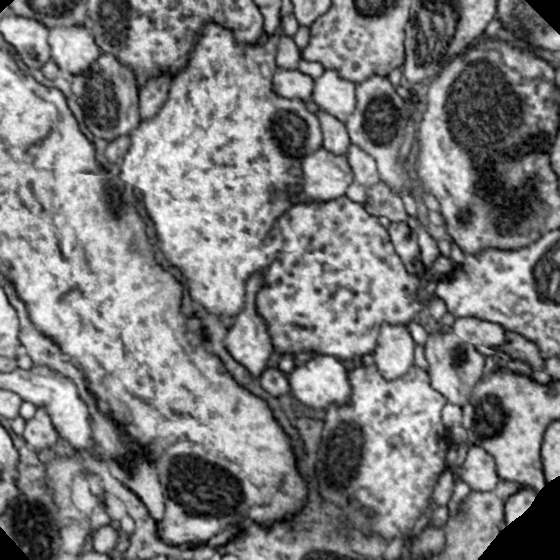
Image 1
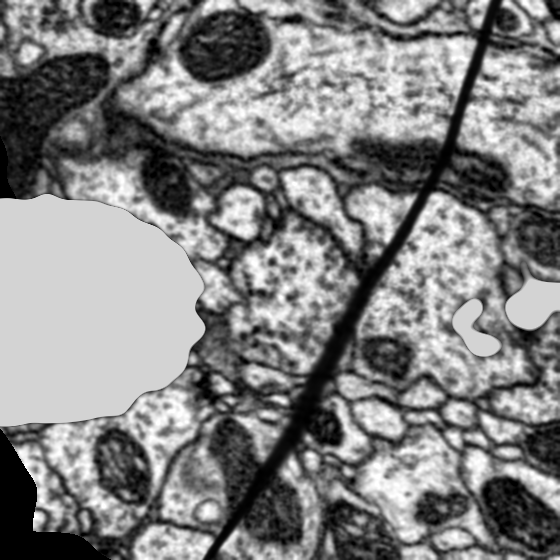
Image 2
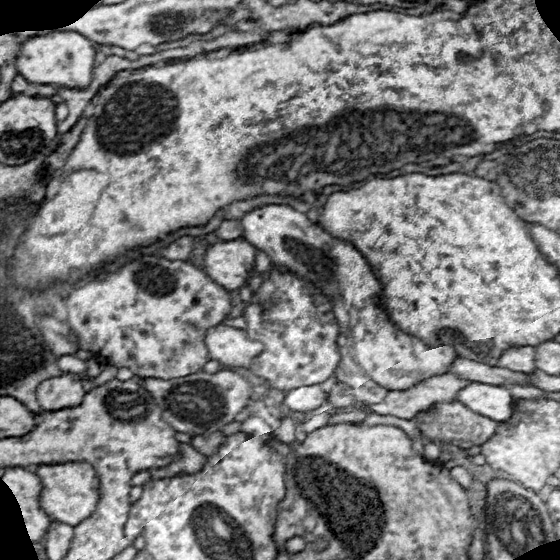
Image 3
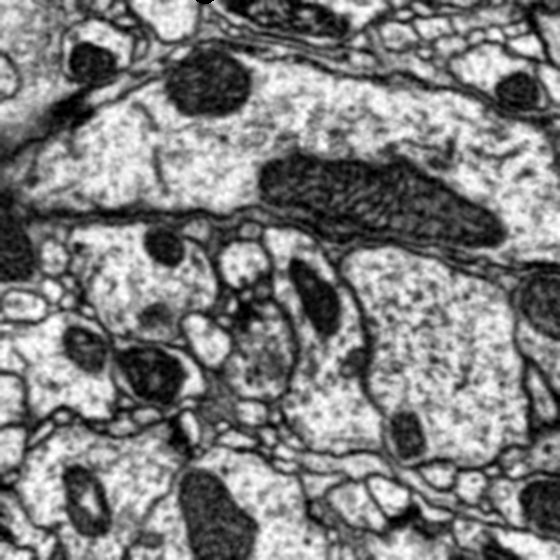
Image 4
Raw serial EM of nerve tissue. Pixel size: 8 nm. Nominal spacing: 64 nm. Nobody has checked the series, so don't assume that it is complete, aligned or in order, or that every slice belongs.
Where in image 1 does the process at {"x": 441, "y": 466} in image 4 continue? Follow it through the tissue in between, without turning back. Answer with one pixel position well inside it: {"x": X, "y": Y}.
{"x": 289, "y": 83}

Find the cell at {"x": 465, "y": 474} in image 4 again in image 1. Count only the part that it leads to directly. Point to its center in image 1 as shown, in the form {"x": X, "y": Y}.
{"x": 288, "y": 55}

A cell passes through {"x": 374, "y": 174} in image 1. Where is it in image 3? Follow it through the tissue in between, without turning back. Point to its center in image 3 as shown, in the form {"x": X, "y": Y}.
{"x": 446, "y": 387}

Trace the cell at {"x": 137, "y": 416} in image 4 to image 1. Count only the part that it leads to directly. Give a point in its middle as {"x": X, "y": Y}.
{"x": 470, "y": 332}

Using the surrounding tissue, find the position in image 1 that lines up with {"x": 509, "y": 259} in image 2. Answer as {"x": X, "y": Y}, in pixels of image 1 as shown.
{"x": 136, "y": 113}

